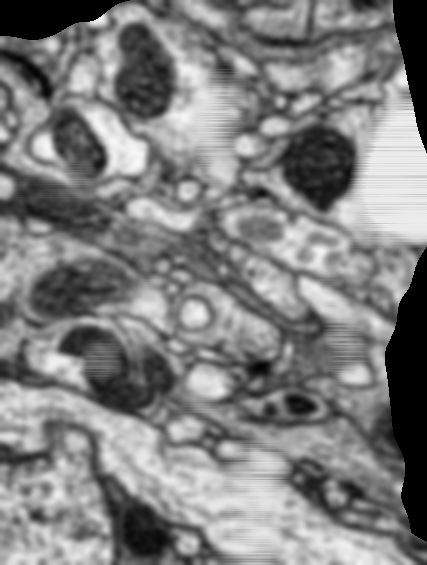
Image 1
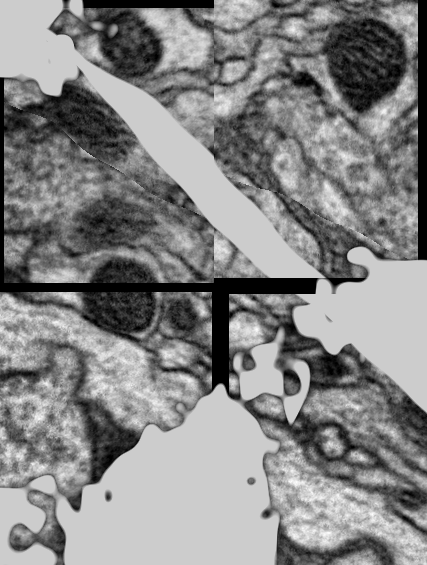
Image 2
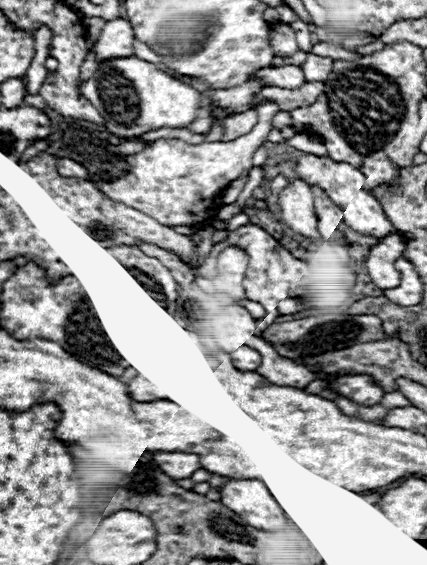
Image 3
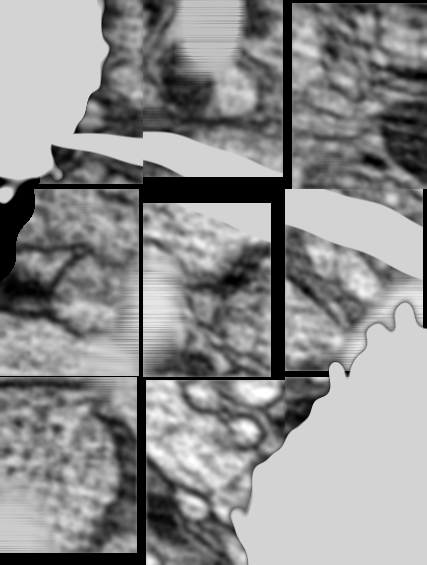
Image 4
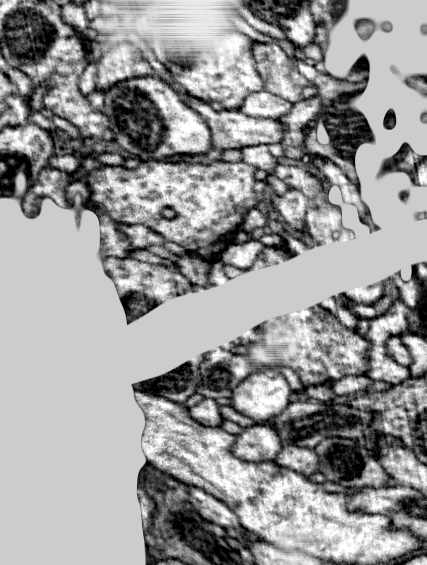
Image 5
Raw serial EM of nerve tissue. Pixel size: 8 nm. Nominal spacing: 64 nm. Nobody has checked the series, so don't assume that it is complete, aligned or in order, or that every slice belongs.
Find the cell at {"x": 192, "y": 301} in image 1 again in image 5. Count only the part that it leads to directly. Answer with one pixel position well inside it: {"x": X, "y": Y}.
{"x": 212, "y": 199}

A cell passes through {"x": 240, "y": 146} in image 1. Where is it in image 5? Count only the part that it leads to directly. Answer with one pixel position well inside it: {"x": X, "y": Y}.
{"x": 263, "y": 105}

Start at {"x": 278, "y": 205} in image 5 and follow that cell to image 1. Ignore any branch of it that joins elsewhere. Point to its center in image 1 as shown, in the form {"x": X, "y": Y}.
{"x": 277, "y": 288}

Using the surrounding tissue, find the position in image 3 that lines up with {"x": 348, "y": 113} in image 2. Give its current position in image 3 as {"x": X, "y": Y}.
{"x": 353, "y": 159}

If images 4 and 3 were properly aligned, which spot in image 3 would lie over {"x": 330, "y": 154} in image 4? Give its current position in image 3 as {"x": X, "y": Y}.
{"x": 274, "y": 130}

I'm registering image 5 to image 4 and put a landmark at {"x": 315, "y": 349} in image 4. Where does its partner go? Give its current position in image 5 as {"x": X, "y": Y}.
{"x": 328, "y": 359}

